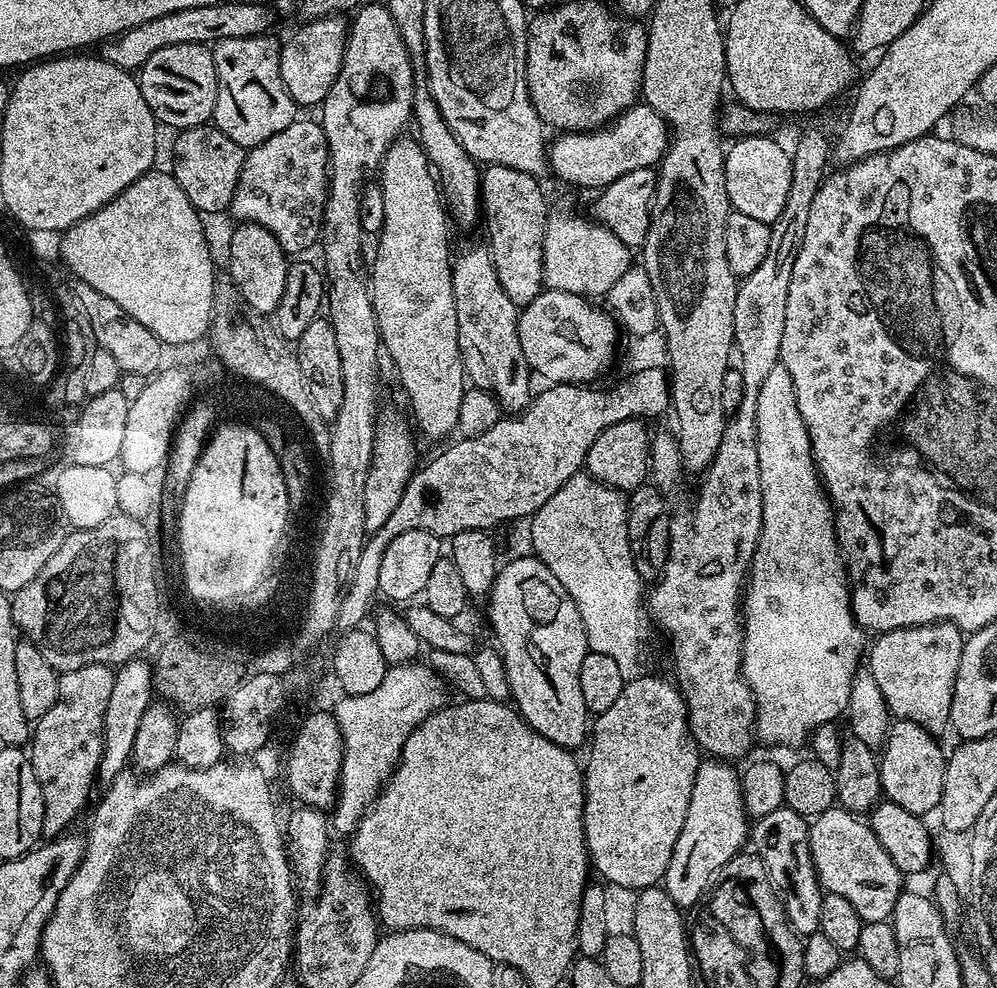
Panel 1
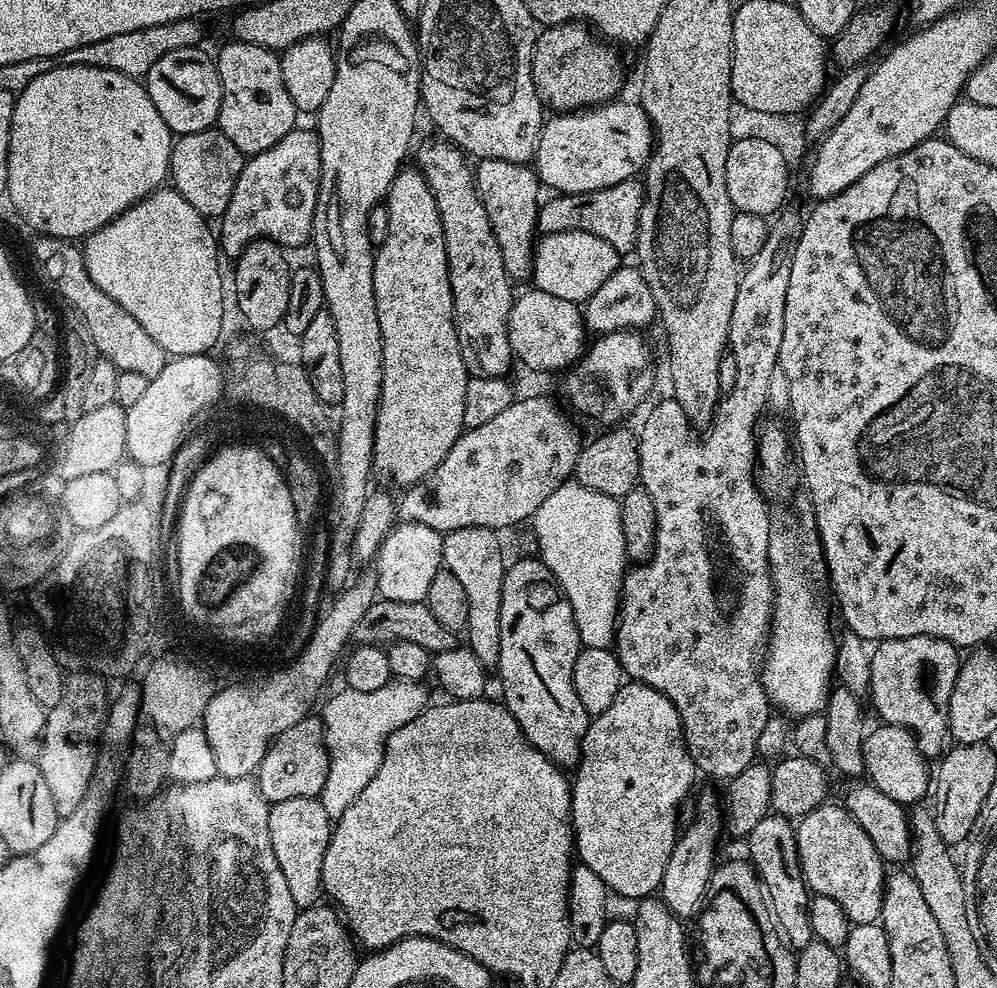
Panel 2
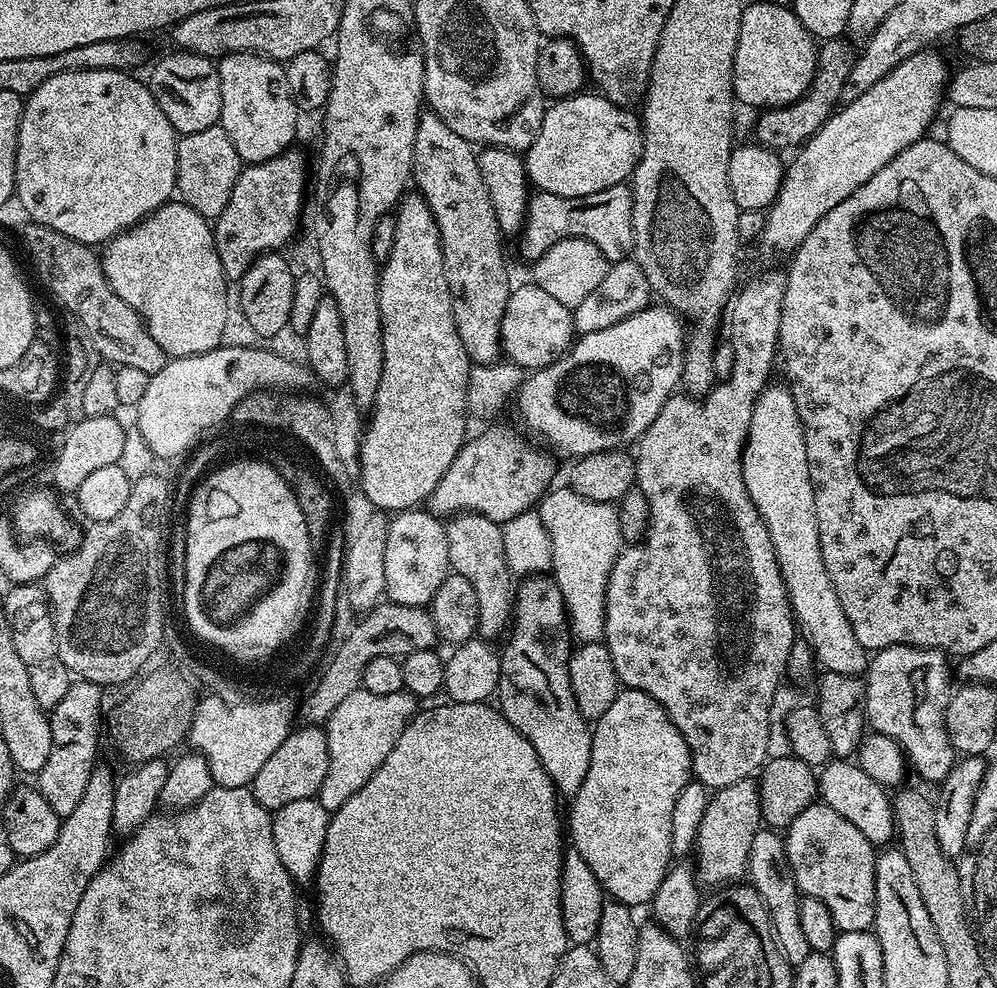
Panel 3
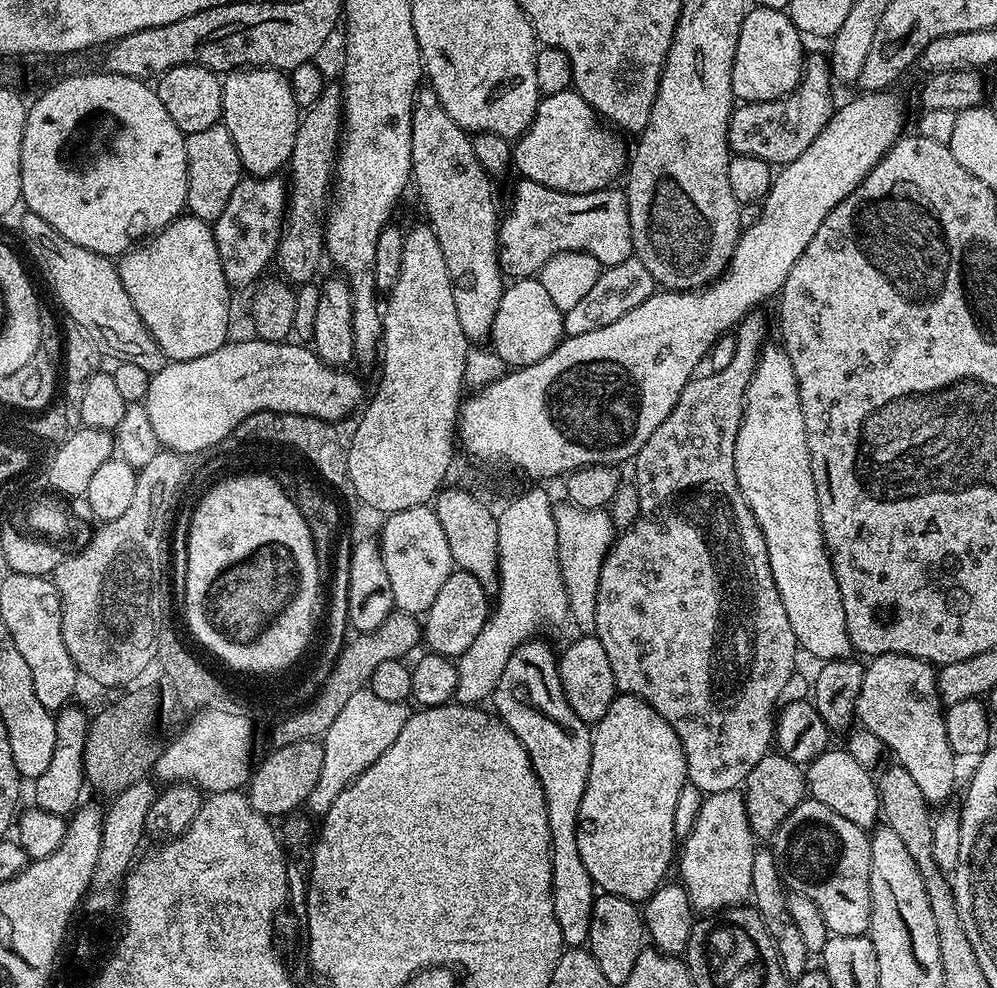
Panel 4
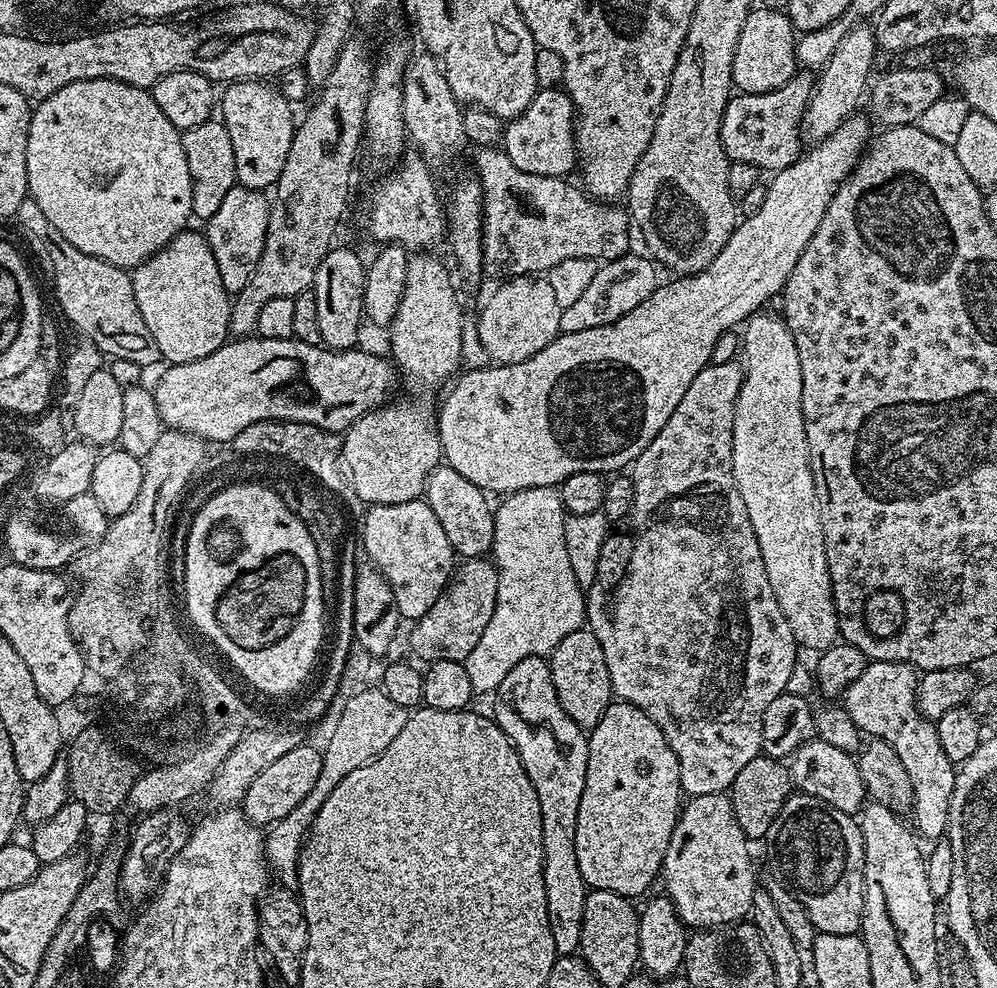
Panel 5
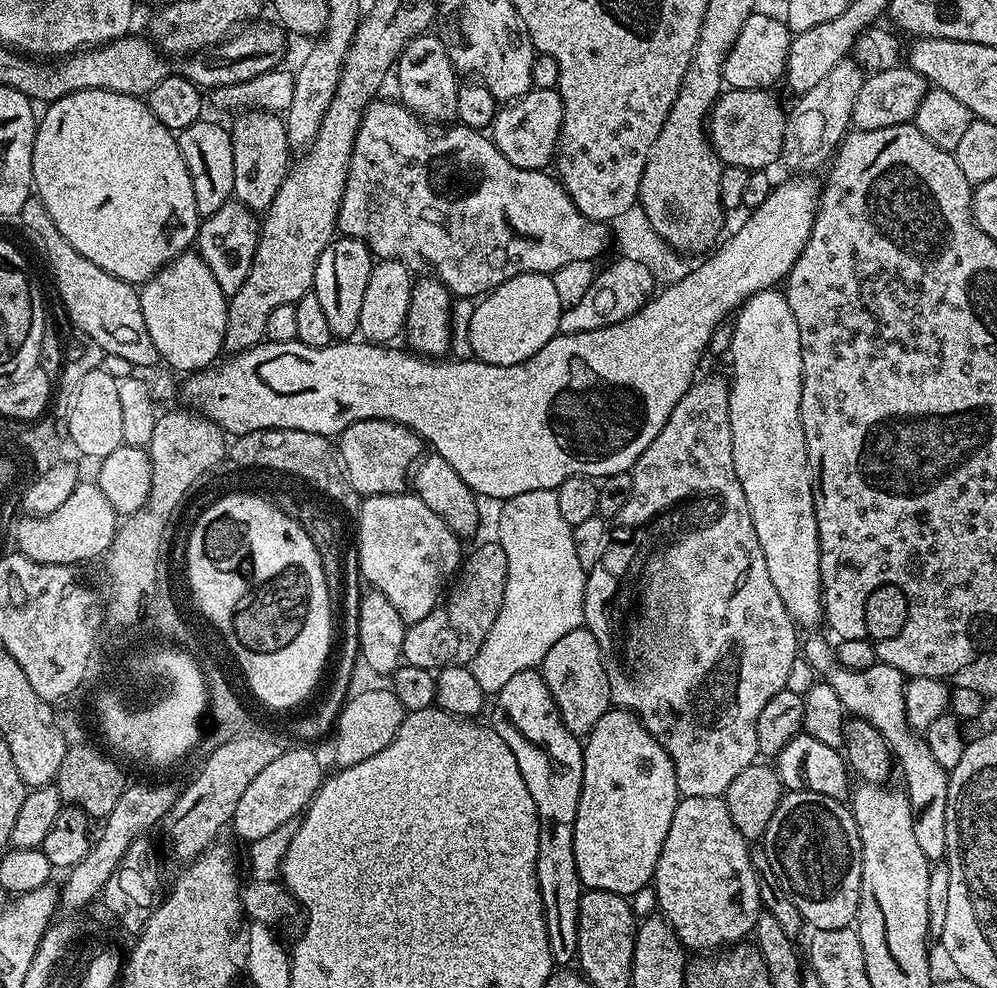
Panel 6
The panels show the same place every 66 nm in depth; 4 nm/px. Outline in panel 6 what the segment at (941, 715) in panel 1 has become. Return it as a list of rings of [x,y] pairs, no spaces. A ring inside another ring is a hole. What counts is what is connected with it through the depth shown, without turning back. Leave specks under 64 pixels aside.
[[[875,663],[868,668],[853,670],[850,668],[833,667],[833,672],[826,676],[826,682],[834,690],[834,694],[840,700],[845,713],[851,714],[859,720],[870,722],[882,738],[886,738],[888,749],[892,751],[895,763],[904,771],[906,791],[908,793],[908,805],[912,811],[912,821],[914,822],[914,838],[918,841],[918,846],[922,849],[922,854],[930,862],[940,862],[946,856],[946,794],[948,793],[948,773],[949,769],[938,766],[934,754],[930,754],[930,746],[925,742],[923,735],[917,734],[906,714],[906,698],[904,697],[904,685],[906,677],[903,672],[899,672],[894,666],[889,664]]]

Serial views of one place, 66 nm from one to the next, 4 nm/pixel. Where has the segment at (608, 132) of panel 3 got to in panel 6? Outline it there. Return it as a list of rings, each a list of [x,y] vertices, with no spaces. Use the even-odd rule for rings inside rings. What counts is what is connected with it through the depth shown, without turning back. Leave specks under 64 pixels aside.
[[[533,88],[519,100],[501,107],[492,120],[490,139],[510,162],[519,168],[547,169],[560,142],[564,102],[556,88]],[[548,164],[548,165],[547,165]]]

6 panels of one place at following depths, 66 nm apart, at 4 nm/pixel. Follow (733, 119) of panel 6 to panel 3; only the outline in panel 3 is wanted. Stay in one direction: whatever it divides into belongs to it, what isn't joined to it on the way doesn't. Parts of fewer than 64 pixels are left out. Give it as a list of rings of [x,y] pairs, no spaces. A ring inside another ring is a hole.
[[[837,38],[825,40],[816,50],[816,73],[812,84],[802,98],[784,108],[770,108],[759,113],[760,121],[756,124],[755,139],[764,147],[773,150],[792,148],[806,143],[825,122],[831,118],[840,104],[842,86],[846,86],[846,78],[850,78],[850,70],[854,59],[854,48],[847,44],[847,39]]]

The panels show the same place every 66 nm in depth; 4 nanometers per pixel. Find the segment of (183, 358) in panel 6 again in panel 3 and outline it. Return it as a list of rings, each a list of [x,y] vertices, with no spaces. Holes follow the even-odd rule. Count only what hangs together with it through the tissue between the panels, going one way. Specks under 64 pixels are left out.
[[[169,202],[162,205],[158,210],[150,213],[145,220],[141,220],[139,224],[135,224],[132,228],[127,228],[125,232],[118,234],[113,240],[103,245],[102,263],[104,277],[110,282],[114,294],[118,294],[118,298],[122,298],[122,302],[126,302],[126,306],[130,306],[143,318],[144,325],[150,330],[154,342],[158,342],[158,346],[162,346],[162,350],[168,353],[169,357],[200,356],[204,352],[221,347],[223,340],[220,339],[223,338],[224,327],[228,324],[228,287],[230,287],[230,281],[224,275],[222,262],[218,258],[213,225],[202,214],[198,214],[198,210],[194,210],[183,202]]]

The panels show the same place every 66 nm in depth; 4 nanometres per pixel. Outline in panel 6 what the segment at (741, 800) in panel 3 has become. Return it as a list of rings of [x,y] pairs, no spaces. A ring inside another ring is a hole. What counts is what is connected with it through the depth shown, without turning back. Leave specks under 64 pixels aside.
[[[686,796],[677,804],[674,818],[670,818],[670,834],[666,834],[666,842],[662,842],[662,854],[658,858],[654,887],[659,915],[675,930],[685,949],[720,950],[725,946],[741,943],[753,935],[762,905],[760,882],[752,865],[753,853],[748,852],[748,848],[749,841],[745,840],[742,834],[738,834],[738,826],[734,826],[733,820],[730,819],[730,810],[726,810],[723,796]]]

